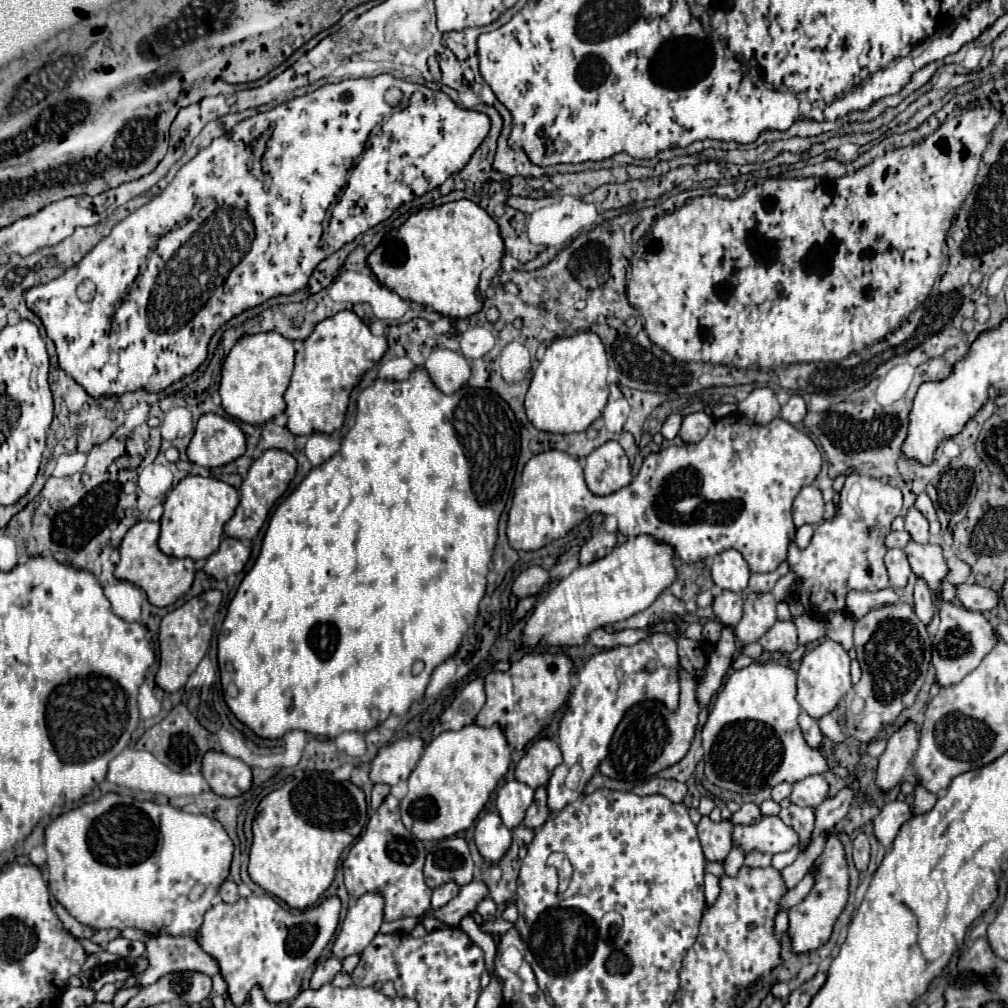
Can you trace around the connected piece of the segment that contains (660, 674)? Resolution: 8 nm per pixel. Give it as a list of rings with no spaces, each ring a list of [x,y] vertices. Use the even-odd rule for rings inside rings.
[[[652,633],[634,645],[618,645],[608,651],[600,651],[590,657],[584,669],[578,673],[578,685],[572,689],[570,703],[560,721],[560,751],[564,763],[558,765],[548,781],[548,807],[552,813],[562,811],[568,803],[582,795],[582,787],[598,771],[598,763],[606,759],[610,739],[622,719],[622,715],[642,699],[658,699],[666,707],[678,707],[678,655],[676,641],[666,633]],[[572,765],[582,767],[580,785],[576,789],[566,787],[566,775]]]

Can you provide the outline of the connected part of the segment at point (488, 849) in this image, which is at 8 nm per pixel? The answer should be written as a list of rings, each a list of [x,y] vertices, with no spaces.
[[[486,813],[476,823],[476,847],[486,863],[496,865],[512,845],[512,833],[504,827],[498,813]]]

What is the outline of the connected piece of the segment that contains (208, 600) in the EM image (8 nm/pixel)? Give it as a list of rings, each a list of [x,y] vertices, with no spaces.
[[[206,591],[198,597],[192,597],[186,601],[182,607],[170,611],[162,623],[160,623],[160,633],[158,633],[158,643],[160,643],[160,667],[156,673],[156,685],[164,689],[166,693],[174,693],[182,689],[188,681],[188,677],[194,673],[198,663],[208,651],[210,637],[212,637],[212,627],[214,627],[214,613],[220,609],[222,593],[220,591]]]

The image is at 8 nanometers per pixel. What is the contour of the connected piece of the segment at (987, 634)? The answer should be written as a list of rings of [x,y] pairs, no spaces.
[[[940,599],[938,615],[940,615],[940,625],[934,637],[932,663],[934,663],[936,679],[940,687],[948,687],[962,681],[970,671],[974,671],[978,663],[982,661],[982,657],[990,653],[994,643],[998,643],[998,639],[994,637],[994,627],[990,625],[990,621],[978,611],[970,611],[970,609],[964,609],[960,605]]]

